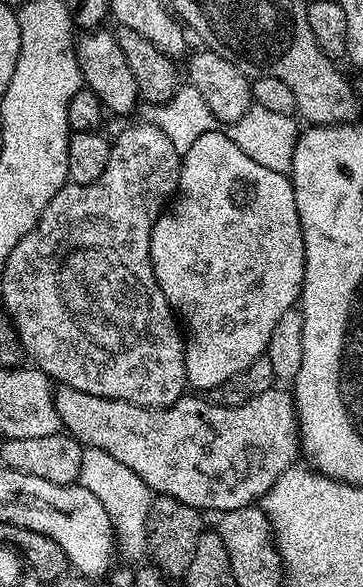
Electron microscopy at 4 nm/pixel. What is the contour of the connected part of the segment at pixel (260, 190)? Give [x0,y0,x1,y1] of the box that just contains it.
[150,131,306,393]

